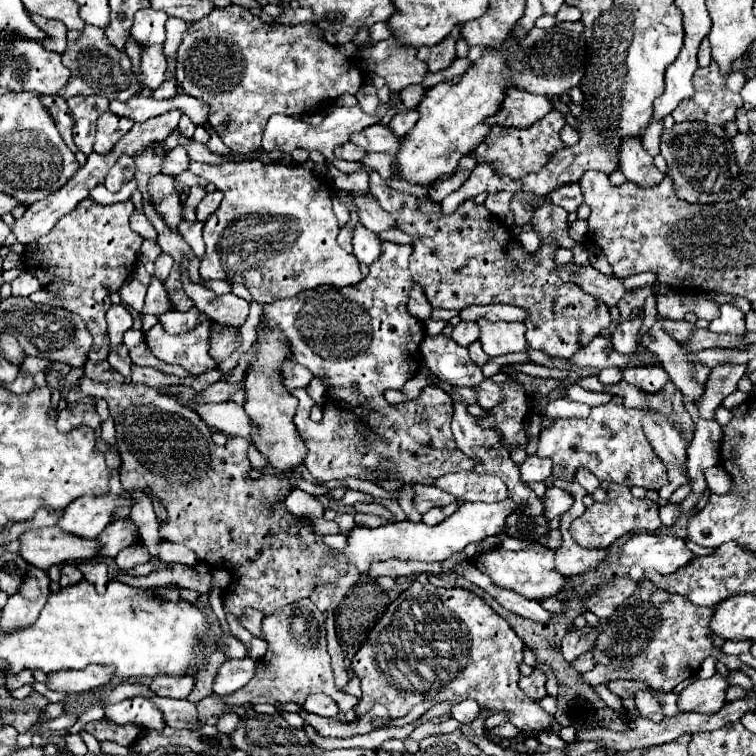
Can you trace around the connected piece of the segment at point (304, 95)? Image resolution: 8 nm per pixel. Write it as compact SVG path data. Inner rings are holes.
M228 5L206 15L200 21L200 27L188 27L178 47L176 79L186 95L196 97L210 107L208 123L224 141L224 145L230 147L232 153L246 155L260 147L262 131L270 115L300 115L304 111L320 111L320 107L332 105L332 101L336 101L336 97L342 93L358 93L364 83L364 71L356 63L344 59L336 47L316 39L314 25L268 25L260 17L252 15L250 9Z

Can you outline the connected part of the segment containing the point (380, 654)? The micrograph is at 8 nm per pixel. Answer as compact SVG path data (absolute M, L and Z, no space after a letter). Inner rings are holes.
M414 581L396 601L390 603L382 619L370 631L366 643L352 659L352 669L362 681L362 699L358 703L356 715L364 715L374 703L386 705L388 713L404 717L410 713L412 705L434 699L460 703L464 699L476 699L480 709L490 709L492 713L508 711L510 721L524 733L536 735L552 729L554 717L546 713L534 699L524 695L518 687L518 665L524 661L524 643L512 631L512 627L494 613L486 601L466 589L444 589L430 583L422 585Z

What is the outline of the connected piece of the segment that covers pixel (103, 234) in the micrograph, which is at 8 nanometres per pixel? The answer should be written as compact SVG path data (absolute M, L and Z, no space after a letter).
M88 197L64 215L48 235L30 243L24 253L26 269L40 279L46 291L60 295L52 305L80 315L86 323L93 337L92 353L88 353L90 361L104 361L108 357L110 340L104 319L112 305L108 291L118 291L124 285L130 277L128 267L136 263L140 253L142 239L130 229L130 215L132 201L100 205Z

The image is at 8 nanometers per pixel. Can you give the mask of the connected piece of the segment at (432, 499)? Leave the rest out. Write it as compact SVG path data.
M409 483L412 485L412 489L414 493L416 493L416 501L414 501L414 507L416 507L416 511L420 511L420 513L426 513L428 509L432 509L432 507L444 507L444 505L450 505L450 503L462 503L460 499L456 499L454 495L450 495L450 493L446 493L446 491L442 491L442 489L438 489L438 487L424 487L424 485L420 485L418 483Z

